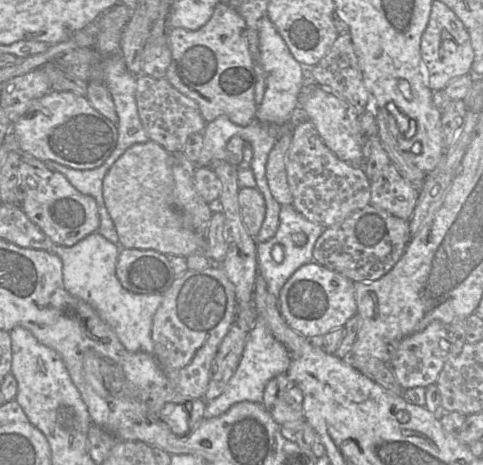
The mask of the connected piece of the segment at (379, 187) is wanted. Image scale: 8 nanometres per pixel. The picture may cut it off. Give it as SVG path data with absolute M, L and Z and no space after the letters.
M390 162L380 175L371 181L370 205L409 220L417 204L418 189L403 177L395 164Z

